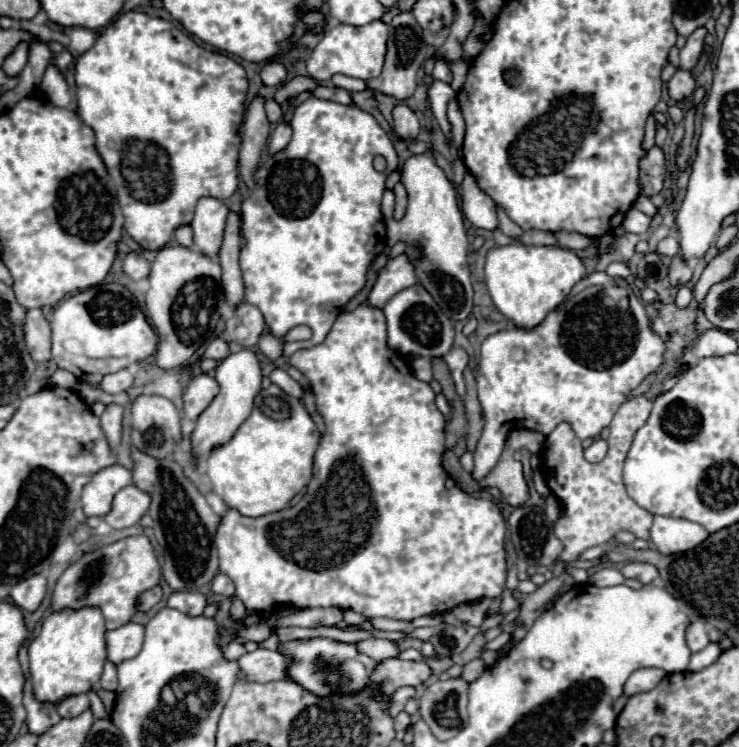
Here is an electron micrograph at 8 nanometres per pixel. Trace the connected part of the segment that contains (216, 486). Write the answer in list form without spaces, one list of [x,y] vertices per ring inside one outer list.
[[[278,386],[262,390],[254,400],[254,410],[238,428],[232,440],[206,460],[206,474],[212,490],[244,516],[266,516],[288,508],[288,502],[310,482],[312,458],[320,434],[304,410],[302,402],[284,394]]]

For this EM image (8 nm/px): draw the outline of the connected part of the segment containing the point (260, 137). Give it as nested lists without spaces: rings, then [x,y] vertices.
[[[256,96],[250,102],[250,106],[246,110],[246,118],[244,118],[242,148],[240,148],[238,164],[240,164],[240,176],[244,178],[248,188],[254,186],[252,176],[254,176],[256,164],[260,160],[262,148],[268,140],[268,134],[270,134],[270,122],[268,122],[266,112],[264,112],[264,102],[266,102],[266,98]]]

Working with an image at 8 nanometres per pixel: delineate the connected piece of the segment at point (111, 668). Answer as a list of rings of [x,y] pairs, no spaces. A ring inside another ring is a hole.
[[[106,662],[104,664],[104,674],[100,678],[100,688],[114,692],[116,686],[118,686],[118,670],[116,670],[116,664]]]

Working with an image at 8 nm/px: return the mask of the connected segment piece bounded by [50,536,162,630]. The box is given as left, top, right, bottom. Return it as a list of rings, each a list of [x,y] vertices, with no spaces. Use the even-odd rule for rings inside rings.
[[[130,536],[122,538],[120,542],[108,544],[98,548],[96,552],[84,554],[78,562],[70,564],[62,576],[56,582],[56,590],[52,592],[52,612],[62,612],[62,610],[80,610],[80,608],[100,608],[104,618],[106,618],[106,630],[116,630],[124,624],[130,622],[130,618],[136,614],[136,602],[138,596],[152,590],[158,586],[162,578],[160,564],[156,560],[154,548],[146,536]],[[124,564],[124,574],[114,576],[116,566]],[[92,566],[92,570],[90,570]]]

